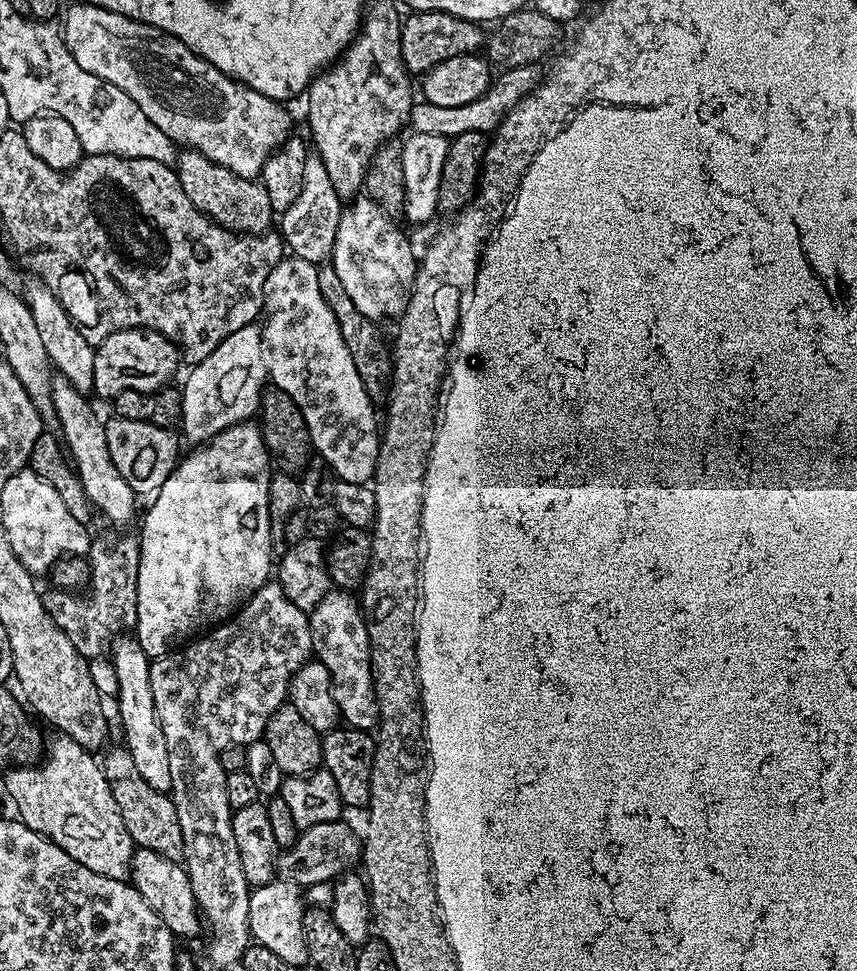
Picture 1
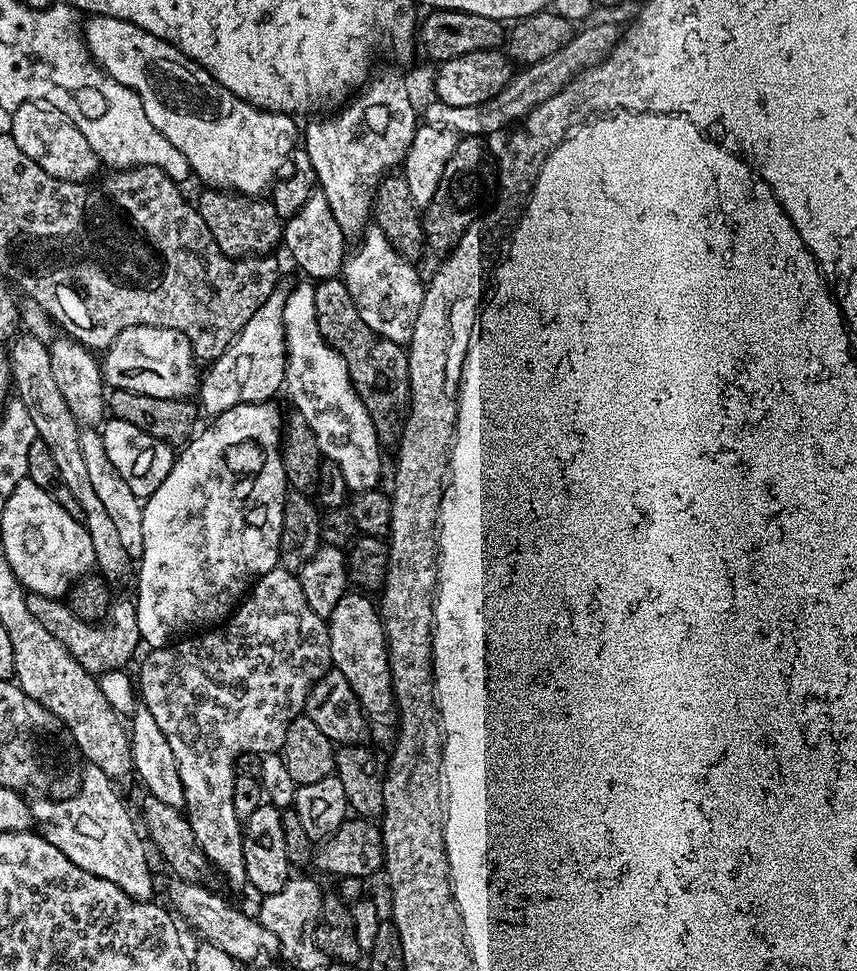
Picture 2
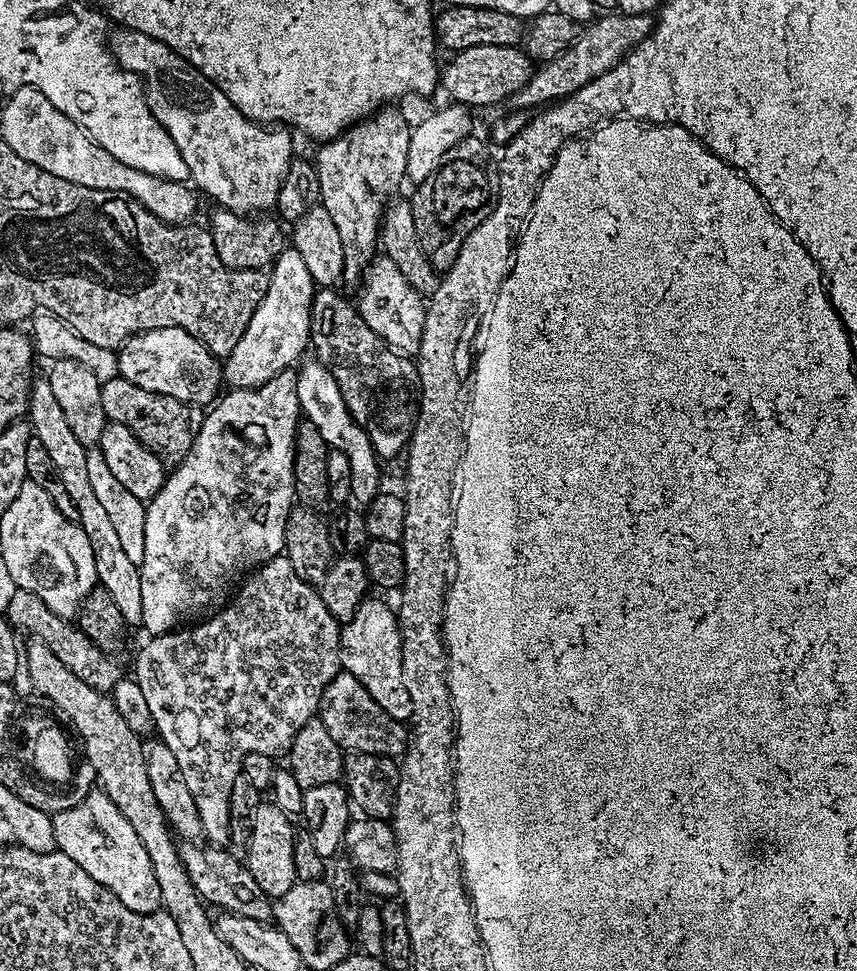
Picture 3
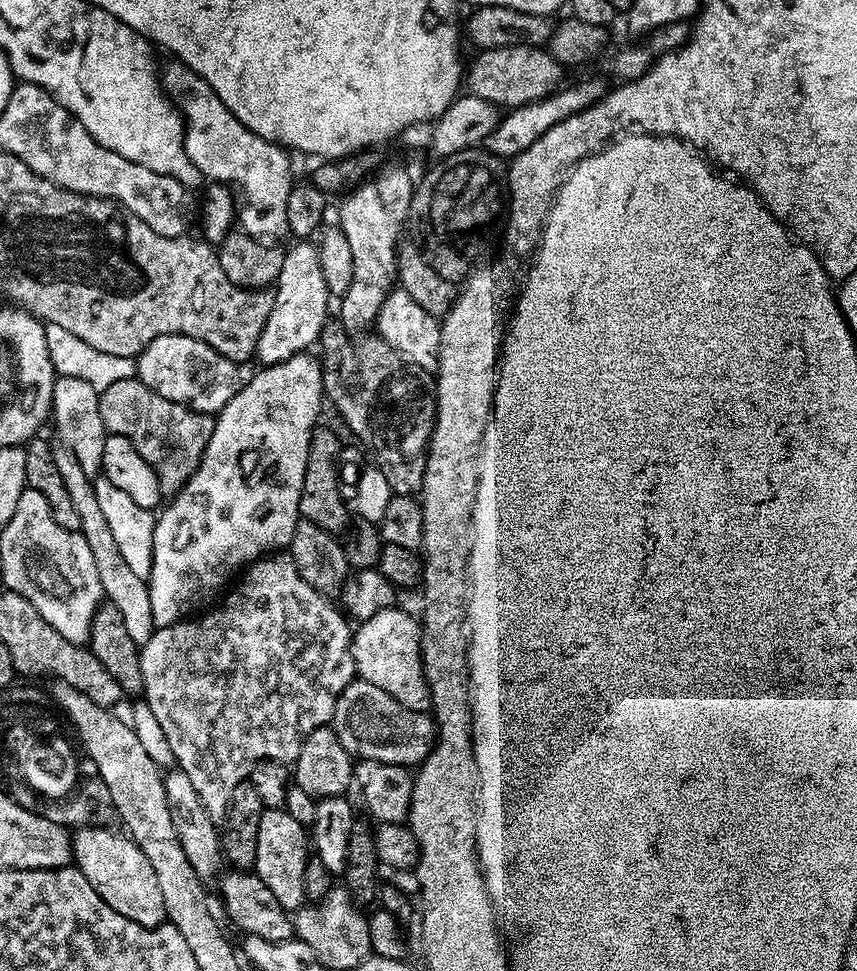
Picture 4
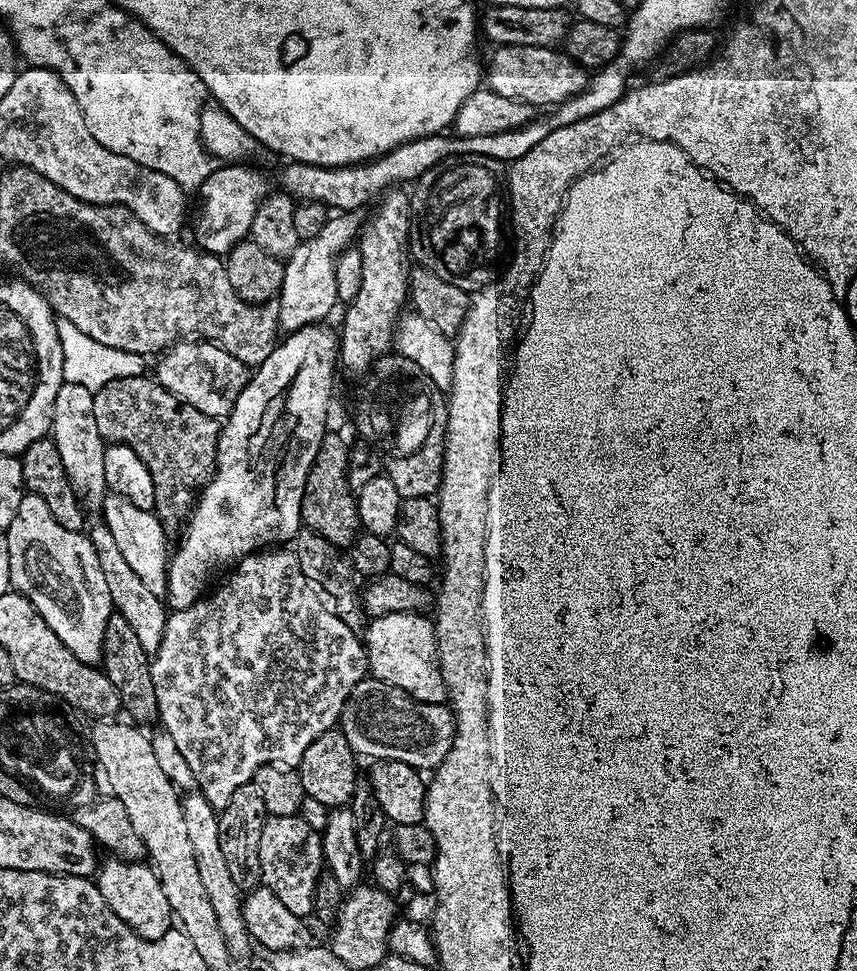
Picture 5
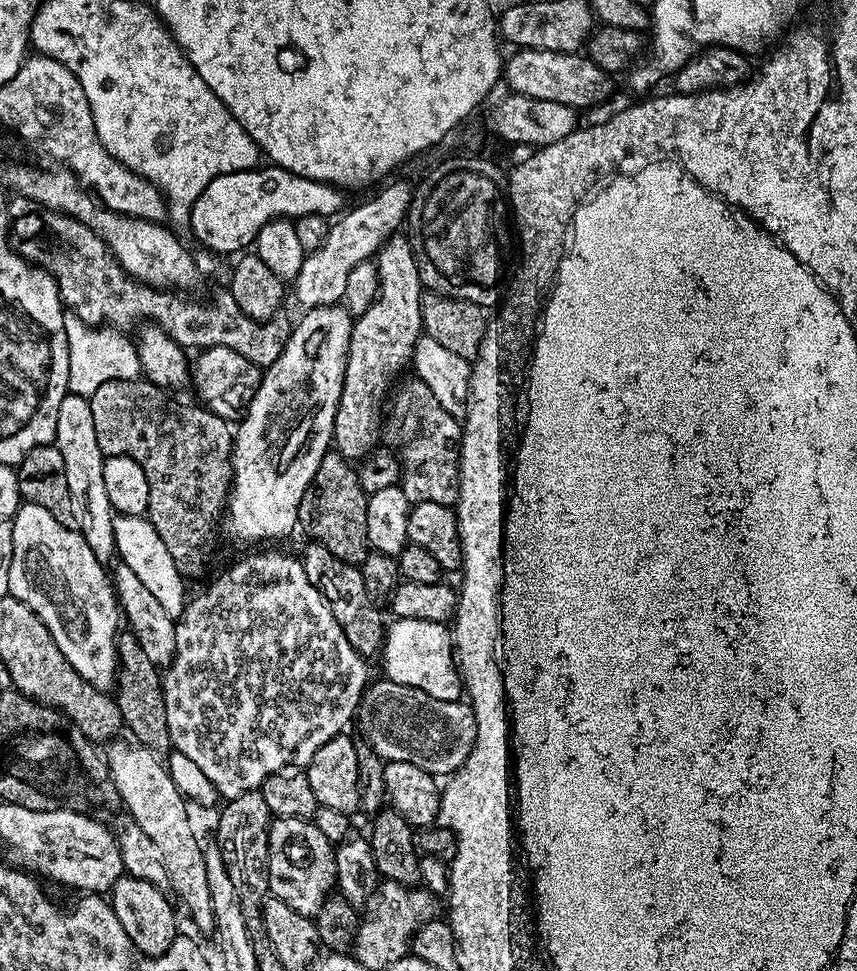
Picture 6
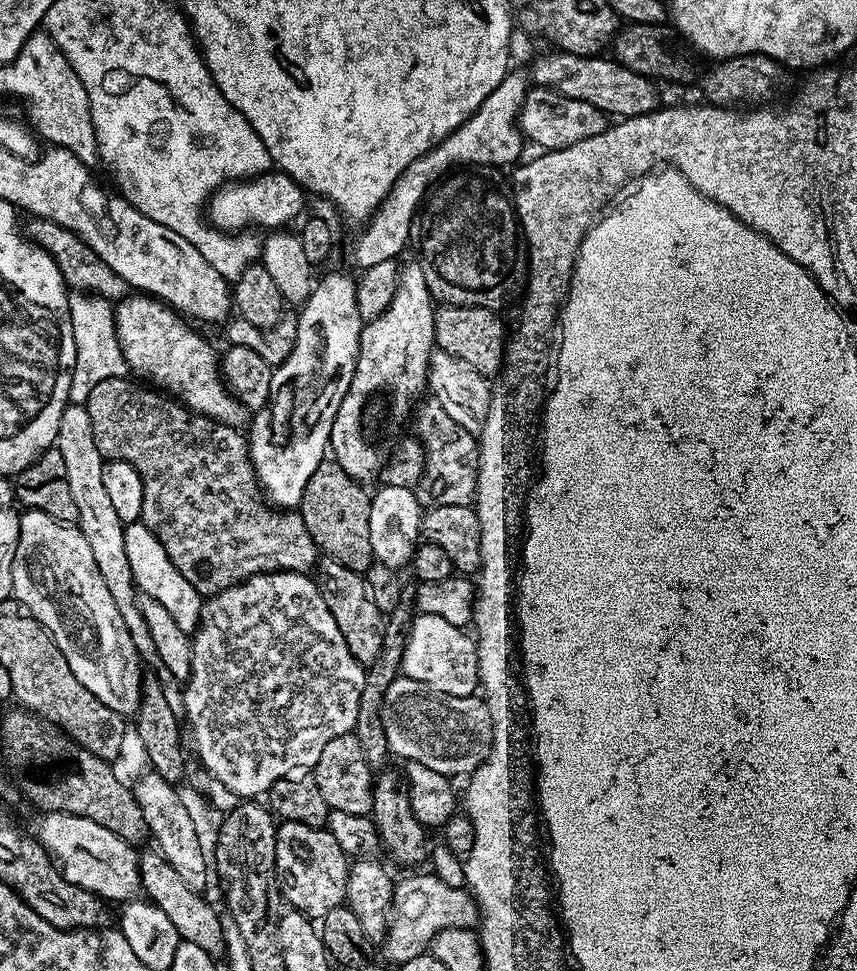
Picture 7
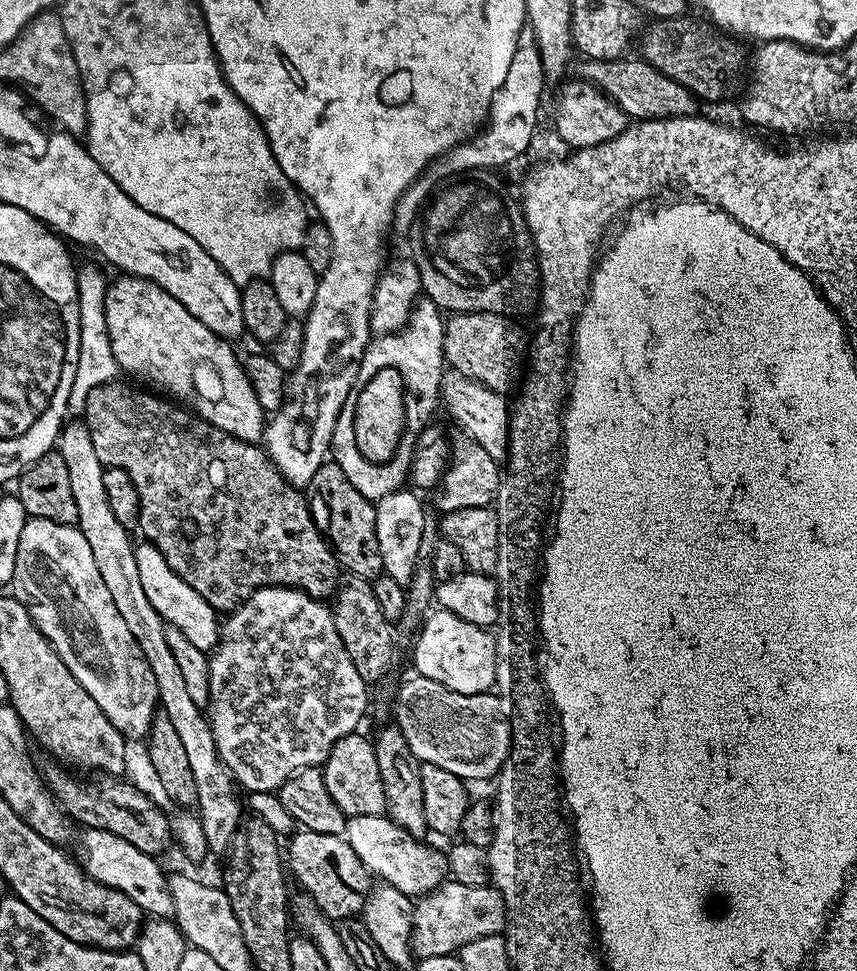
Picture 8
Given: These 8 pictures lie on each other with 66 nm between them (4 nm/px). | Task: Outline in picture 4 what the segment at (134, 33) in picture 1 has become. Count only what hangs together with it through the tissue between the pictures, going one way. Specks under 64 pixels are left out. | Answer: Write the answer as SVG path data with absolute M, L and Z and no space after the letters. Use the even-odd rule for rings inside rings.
M171 63L165 68L163 65L162 87L169 97L178 101L186 121L183 141L189 163L195 165L201 177L209 176L209 181L235 189L242 205L238 224L243 231L256 240L280 242L283 236L289 235L287 203L294 187L292 160L288 157L291 155L273 140L262 138L242 126L226 102L218 98L215 90L197 72L192 72L185 64Z

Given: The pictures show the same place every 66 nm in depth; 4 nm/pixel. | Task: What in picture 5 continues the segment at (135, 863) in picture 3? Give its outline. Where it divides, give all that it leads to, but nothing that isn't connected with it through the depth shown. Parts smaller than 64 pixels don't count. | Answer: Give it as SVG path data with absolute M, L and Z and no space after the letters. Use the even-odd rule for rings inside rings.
M109 859L99 865L94 883L100 887L102 898L106 898L110 910L114 910L114 914L118 914L126 926L130 926L144 939L162 938L167 932L173 931L174 913L170 902L166 902L166 893L162 891L155 871L144 862Z

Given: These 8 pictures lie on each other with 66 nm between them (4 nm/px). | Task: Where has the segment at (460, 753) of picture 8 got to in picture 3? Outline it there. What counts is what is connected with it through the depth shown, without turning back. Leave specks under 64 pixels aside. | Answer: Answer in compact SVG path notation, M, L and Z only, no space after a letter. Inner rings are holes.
M340 671L325 688L318 714L330 737L344 752L360 752L397 759L408 749L409 727L403 721L390 718L378 702L370 697L370 692L349 672Z

